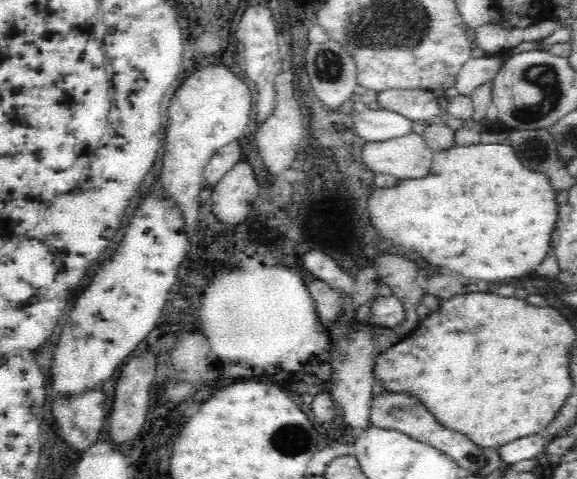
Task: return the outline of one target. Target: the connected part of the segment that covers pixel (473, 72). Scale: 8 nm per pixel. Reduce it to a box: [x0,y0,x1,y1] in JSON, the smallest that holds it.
[456,53,503,96]

